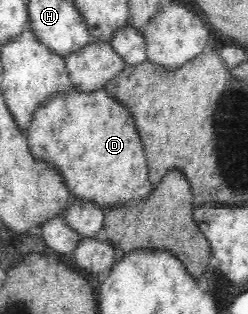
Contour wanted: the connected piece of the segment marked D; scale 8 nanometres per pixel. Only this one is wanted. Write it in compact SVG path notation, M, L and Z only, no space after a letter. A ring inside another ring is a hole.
M76 88L67 89L57 96L50 96L35 112L32 125L28 128L27 144L36 161L46 161L63 178L64 186L72 198L96 203L102 210L108 211L113 205L128 204L134 200L146 200L152 191L148 182L147 162L140 143L139 133L135 129L131 111L105 89L95 92L80 92Z

